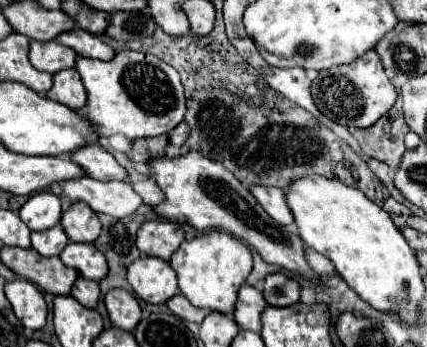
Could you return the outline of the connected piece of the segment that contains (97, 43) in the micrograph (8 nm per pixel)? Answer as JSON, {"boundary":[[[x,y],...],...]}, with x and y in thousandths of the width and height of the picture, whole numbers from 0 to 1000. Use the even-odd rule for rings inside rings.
{"boundary":[[[173,81],[159,92],[145,92],[131,104],[131,115],[159,138],[169,138],[183,161],[197,167],[225,167],[225,173],[258,173],[267,161],[267,144],[244,127],[230,104],[192,86],[192,81]]]}

